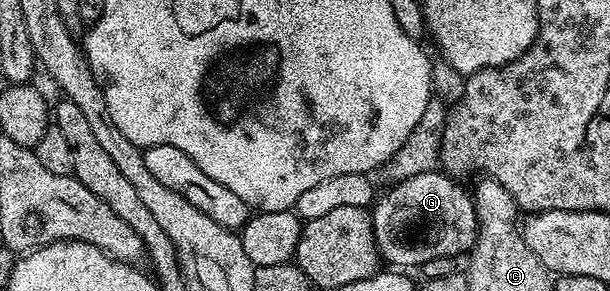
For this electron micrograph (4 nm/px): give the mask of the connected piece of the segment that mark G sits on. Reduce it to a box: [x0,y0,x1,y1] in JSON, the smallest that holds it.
[371,171,478,269]

